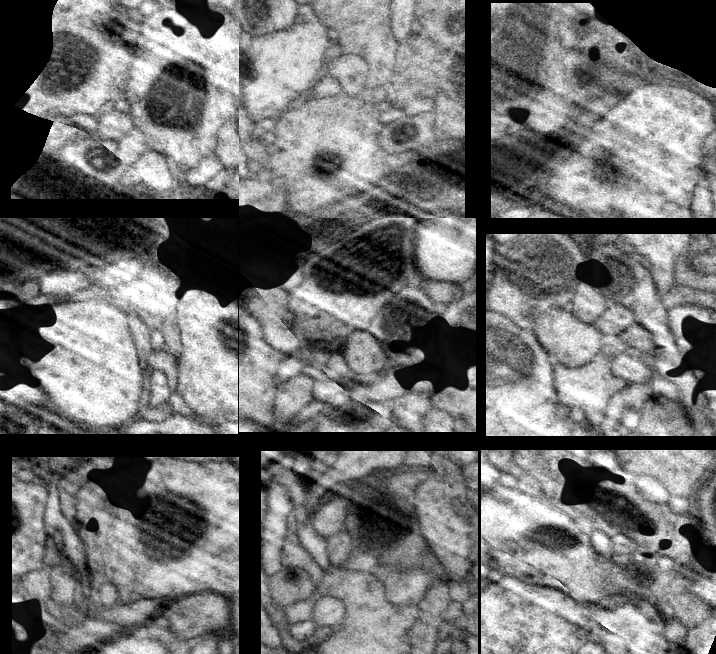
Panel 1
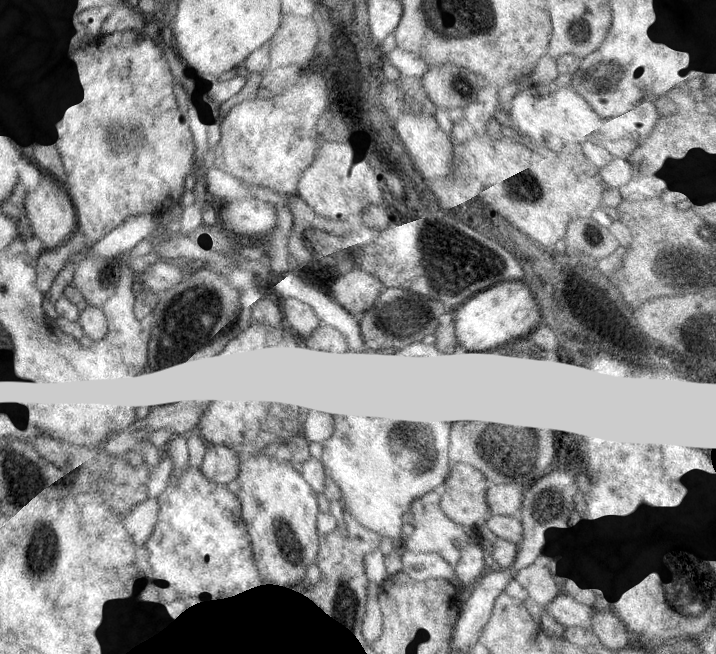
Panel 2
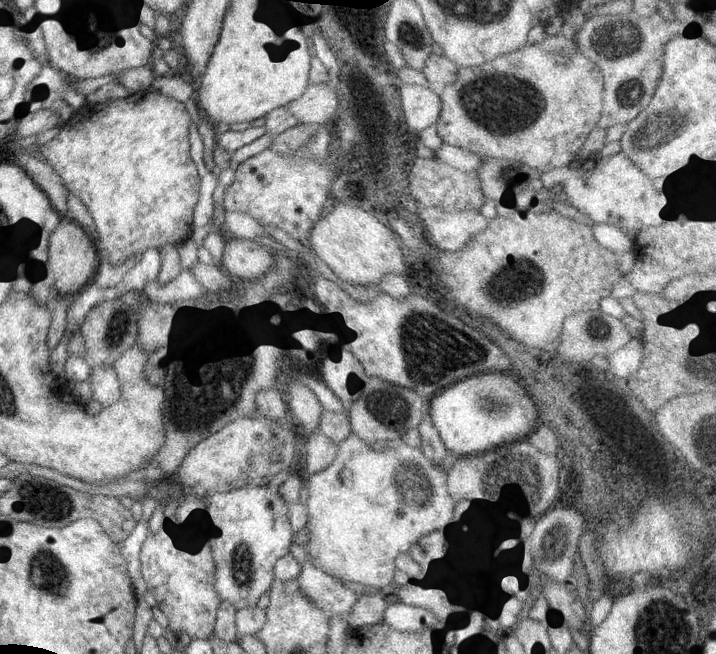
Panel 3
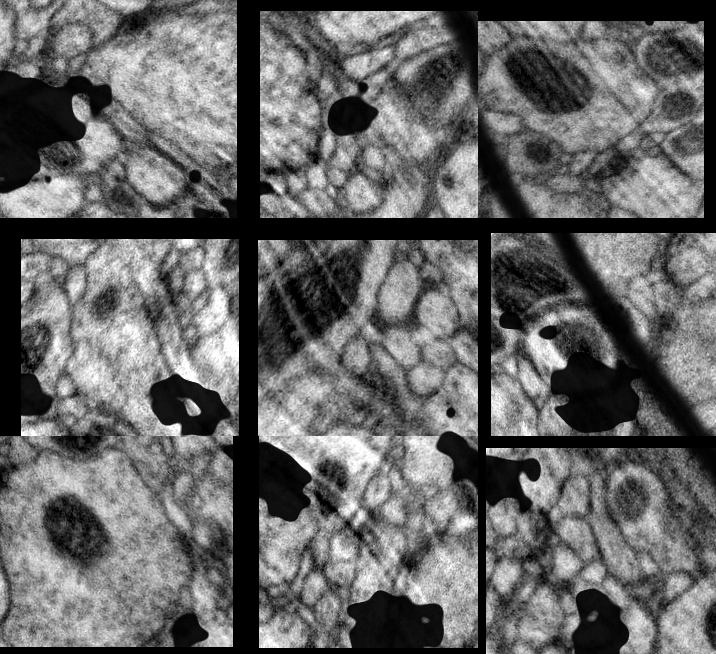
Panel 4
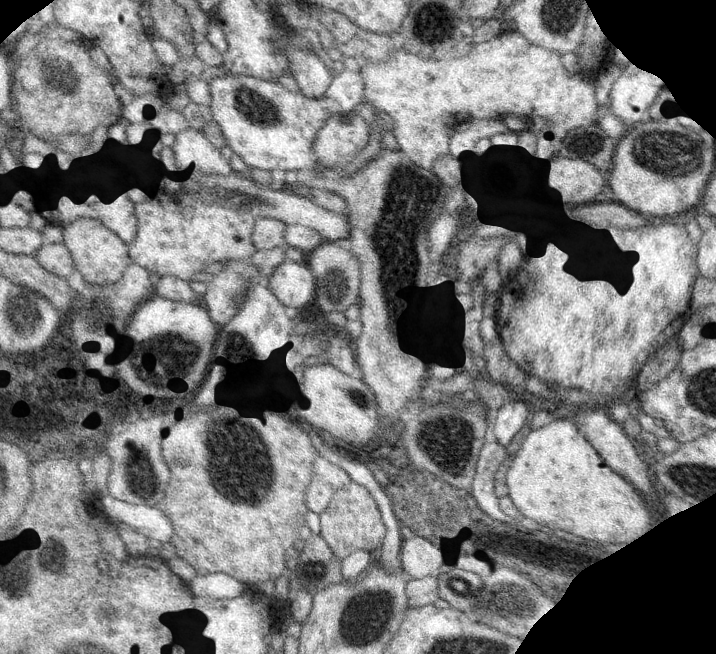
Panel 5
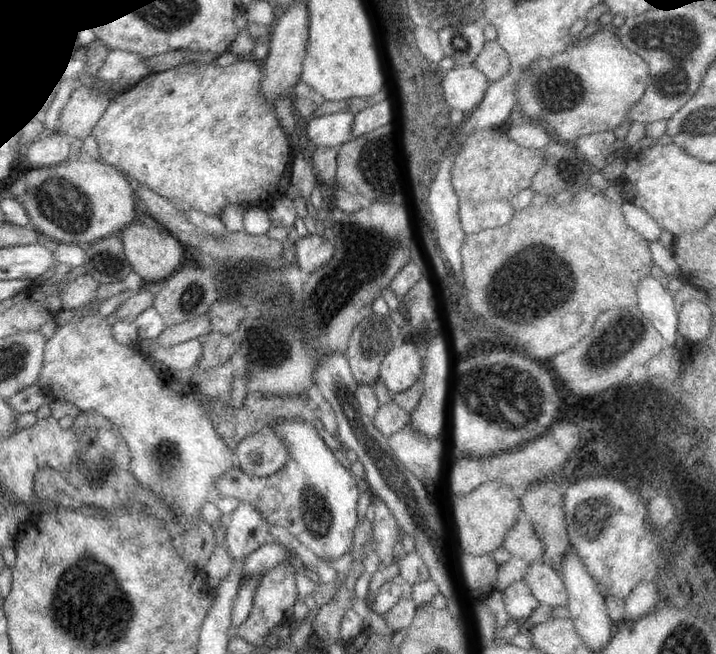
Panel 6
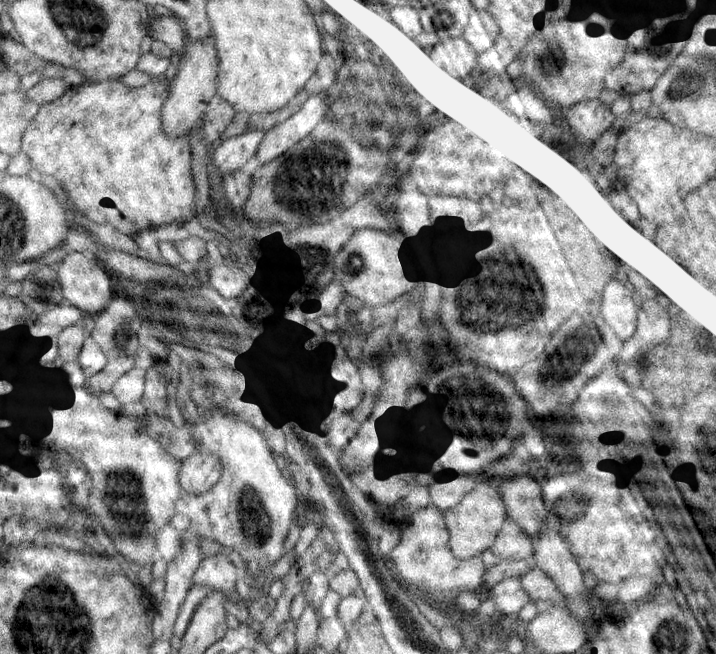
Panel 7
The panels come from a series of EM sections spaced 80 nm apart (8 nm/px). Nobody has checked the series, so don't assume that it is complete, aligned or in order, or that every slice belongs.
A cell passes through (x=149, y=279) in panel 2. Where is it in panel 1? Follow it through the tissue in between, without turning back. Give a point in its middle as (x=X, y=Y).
(x=329, y=519)

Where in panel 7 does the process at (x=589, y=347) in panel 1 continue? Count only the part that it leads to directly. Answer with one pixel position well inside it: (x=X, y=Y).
(x=474, y=524)

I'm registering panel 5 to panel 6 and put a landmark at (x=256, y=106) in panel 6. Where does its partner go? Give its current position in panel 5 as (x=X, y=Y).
(x=580, y=369)

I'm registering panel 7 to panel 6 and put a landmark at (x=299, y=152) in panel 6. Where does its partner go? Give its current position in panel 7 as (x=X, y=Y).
(x=209, y=178)

